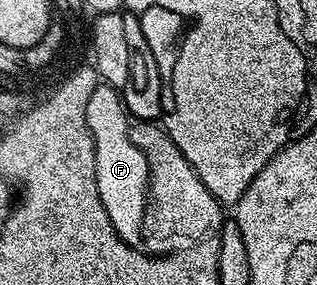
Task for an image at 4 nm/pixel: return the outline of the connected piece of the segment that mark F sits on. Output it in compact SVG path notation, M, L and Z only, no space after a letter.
M100 83L93 95L89 95L85 119L95 144L97 191L101 195L101 203L105 203L105 215L109 215L113 231L117 231L126 245L138 246L143 239L143 216L147 202L147 160L131 138L132 122L123 103L122 92L112 85Z

